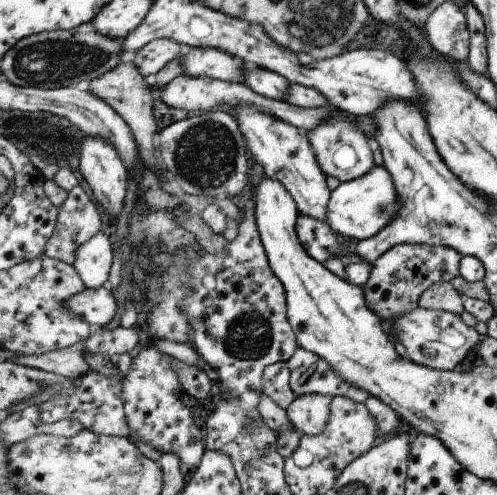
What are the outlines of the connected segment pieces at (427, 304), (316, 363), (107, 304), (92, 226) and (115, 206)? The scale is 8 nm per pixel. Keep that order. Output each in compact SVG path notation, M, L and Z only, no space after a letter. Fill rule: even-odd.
M449 281L437 282L427 286L418 299L418 307L439 310L455 315L461 315L463 297L460 296Z
M297 347L295 355L286 364L295 397L318 393L329 397L345 396L355 403L363 403L367 398L365 390L347 384L325 360L303 348Z
M108 286L99 289L85 288L85 292L69 298L65 308L91 326L105 327L117 314L117 300Z
M77 185L70 191L65 204L59 207L56 230L47 244L46 254L73 265L77 248L101 230L103 218L100 222L97 204L83 186Z
M85 134L85 138L81 140L81 154L79 156L81 156L79 158L80 172L92 189L97 201L114 219L119 218L121 212L125 210L127 188L130 184L130 172L126 168L123 158L119 155L119 150L111 142L105 142L97 136Z

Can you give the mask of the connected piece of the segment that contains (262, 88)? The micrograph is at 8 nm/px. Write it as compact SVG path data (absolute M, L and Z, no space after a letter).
M248 64L245 80L254 92L271 100L287 102L287 92L291 92L291 82L285 76L254 64Z

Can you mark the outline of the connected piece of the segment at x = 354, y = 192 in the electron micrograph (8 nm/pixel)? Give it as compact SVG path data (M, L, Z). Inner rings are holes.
M374 165L367 174L351 181L341 182L331 190L327 200L325 224L338 235L361 241L374 236L395 216L397 196L383 166Z

